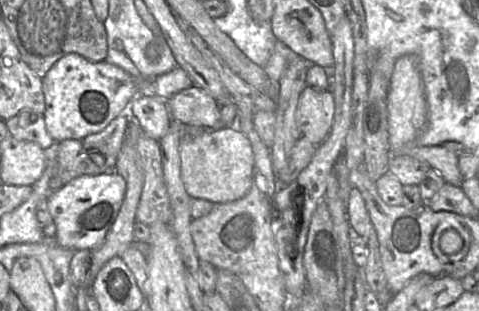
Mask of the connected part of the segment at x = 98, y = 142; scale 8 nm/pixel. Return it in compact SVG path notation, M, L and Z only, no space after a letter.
M120 115L101 132L82 139L83 152L99 153L104 156L108 166L114 167L130 120L130 115Z

